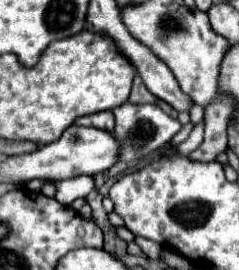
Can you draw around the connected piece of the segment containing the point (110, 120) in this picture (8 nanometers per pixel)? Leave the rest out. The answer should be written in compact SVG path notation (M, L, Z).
M105 110L105 112L95 112L95 114L89 114L89 116L81 116L75 120L77 126L95 126L95 128L101 128L101 130L113 130L115 128L115 116L111 110Z

